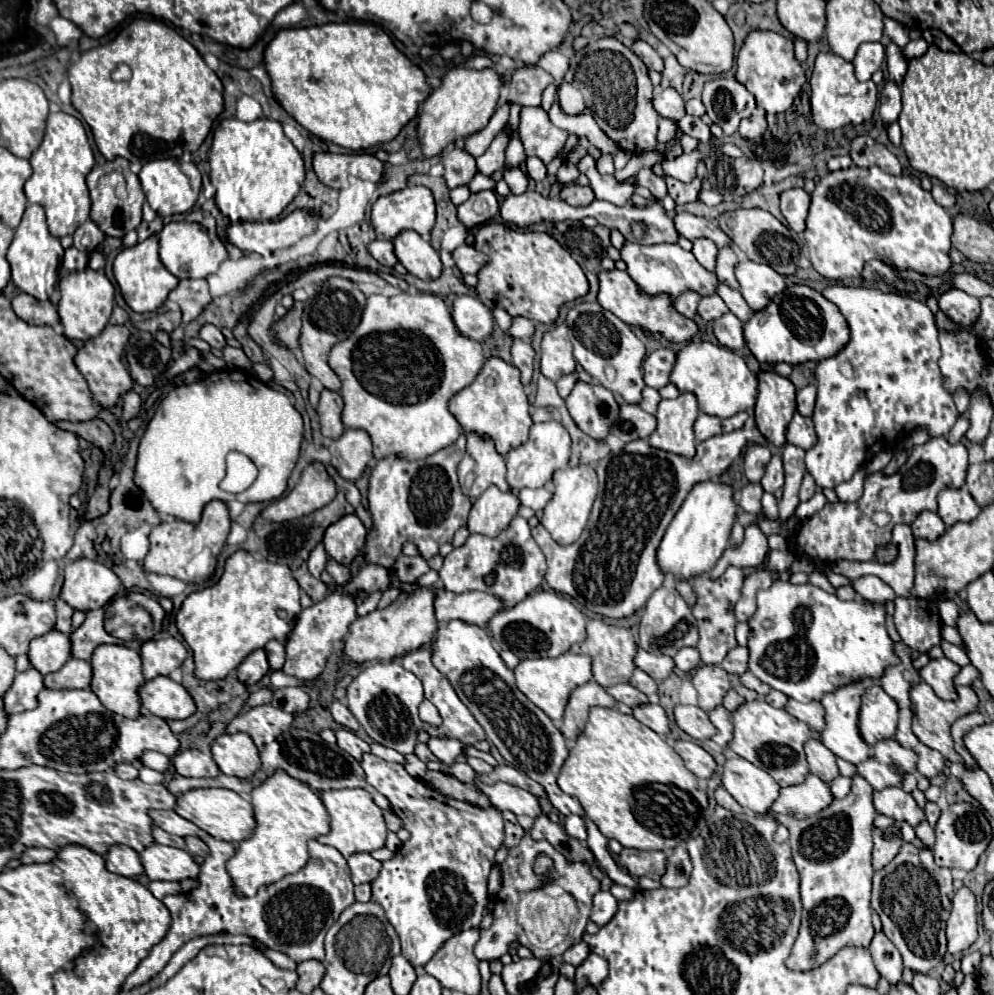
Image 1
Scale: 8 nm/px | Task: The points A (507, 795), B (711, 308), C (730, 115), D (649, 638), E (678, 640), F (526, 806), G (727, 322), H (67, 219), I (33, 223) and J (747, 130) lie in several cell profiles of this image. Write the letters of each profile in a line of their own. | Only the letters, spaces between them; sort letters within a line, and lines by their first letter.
A F
B
C
D E
G
H
I
J

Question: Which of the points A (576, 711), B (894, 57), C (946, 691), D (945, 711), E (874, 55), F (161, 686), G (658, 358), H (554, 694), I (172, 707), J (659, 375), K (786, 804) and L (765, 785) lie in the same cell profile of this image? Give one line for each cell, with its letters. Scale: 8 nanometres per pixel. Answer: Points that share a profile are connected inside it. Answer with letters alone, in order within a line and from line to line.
A
B
C
D
E
F I
G J
H
K
L

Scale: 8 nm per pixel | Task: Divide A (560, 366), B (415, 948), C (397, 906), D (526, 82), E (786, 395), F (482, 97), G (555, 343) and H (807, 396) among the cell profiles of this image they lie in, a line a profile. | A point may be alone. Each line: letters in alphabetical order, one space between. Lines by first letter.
A G
B C
D
E
F
H

